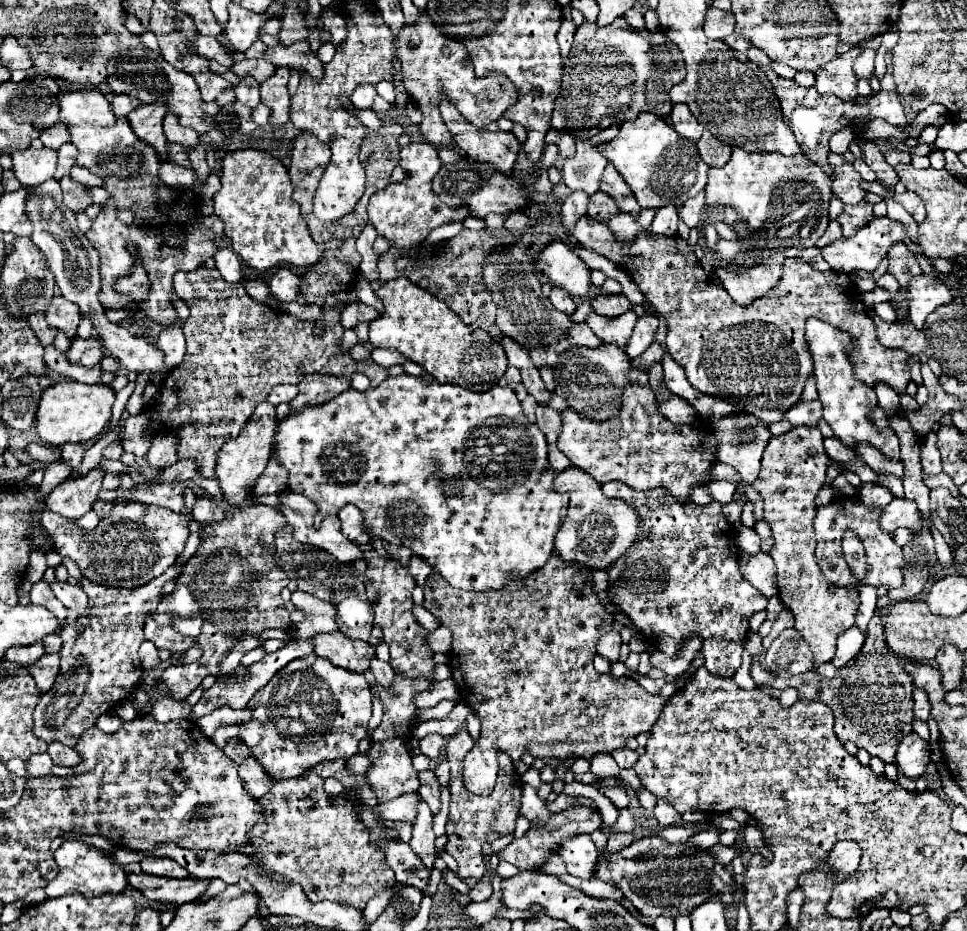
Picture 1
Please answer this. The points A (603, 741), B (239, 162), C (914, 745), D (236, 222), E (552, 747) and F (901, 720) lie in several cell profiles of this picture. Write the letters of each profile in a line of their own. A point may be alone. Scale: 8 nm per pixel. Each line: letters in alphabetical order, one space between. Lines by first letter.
A E
B D
C
F

